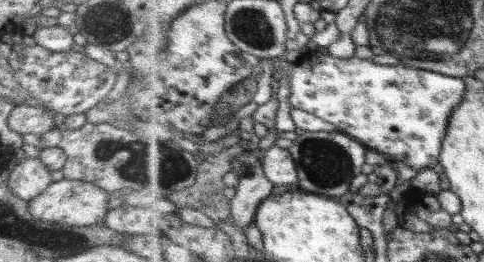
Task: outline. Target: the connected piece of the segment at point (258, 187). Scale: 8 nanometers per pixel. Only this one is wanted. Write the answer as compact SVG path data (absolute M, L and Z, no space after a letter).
M244 152L232 162L232 171L240 177L237 195L232 199L232 213L235 224L246 230L256 222L263 201L270 199L276 184L266 176L262 152Z

